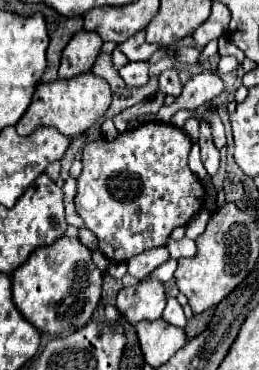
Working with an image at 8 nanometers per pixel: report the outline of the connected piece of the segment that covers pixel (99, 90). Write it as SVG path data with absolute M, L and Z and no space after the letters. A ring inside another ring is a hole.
M92 72L74 76L70 80L56 80L48 84L38 84L32 104L28 106L26 114L16 124L16 132L20 136L28 136L40 126L58 128L64 136L72 138L86 132L96 120L100 120L110 106L110 88L108 82Z

